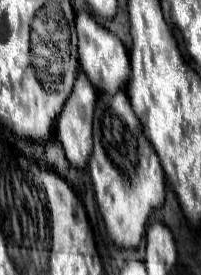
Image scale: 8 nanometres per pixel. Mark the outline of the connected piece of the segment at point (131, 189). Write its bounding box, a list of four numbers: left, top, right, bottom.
[88,90,166,248]

